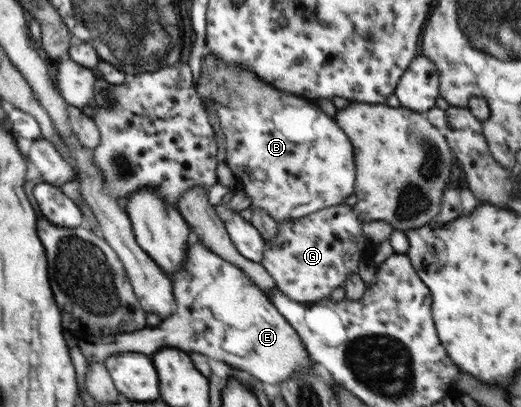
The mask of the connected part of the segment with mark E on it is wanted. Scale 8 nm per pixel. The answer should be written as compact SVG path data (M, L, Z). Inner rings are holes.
M190 232L188 254L180 269L170 277L176 310L154 328L117 335L95 336L78 342L85 359L103 362L111 355L135 351L145 355L171 346L202 353L247 371L271 391L294 373L310 371L312 359L295 328L277 311L269 297L232 263L221 259L195 233Z

